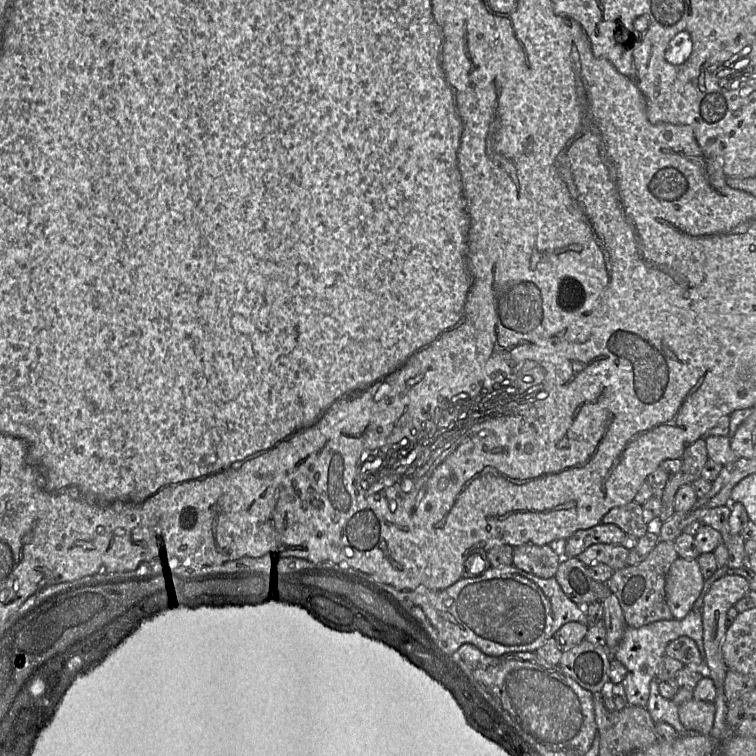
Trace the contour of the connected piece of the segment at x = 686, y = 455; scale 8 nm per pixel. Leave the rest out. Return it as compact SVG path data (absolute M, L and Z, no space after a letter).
M699 438L686 447L681 457L680 470L671 475L661 497L659 523L668 521L675 513L674 500L678 489L685 484L692 484L701 477L702 469L708 460L705 438Z

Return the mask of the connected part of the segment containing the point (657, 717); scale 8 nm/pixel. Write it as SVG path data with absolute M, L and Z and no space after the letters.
M654 679L650 683L650 694L647 710L654 723L665 722L671 725L680 736L688 734L688 730L680 721L678 706L671 700L661 696L659 692L659 681Z

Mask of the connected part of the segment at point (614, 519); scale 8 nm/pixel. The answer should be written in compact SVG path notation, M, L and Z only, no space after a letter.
M632 501L623 506L612 508L604 515L603 524L615 524L627 535L643 537L648 532L647 519L640 504Z

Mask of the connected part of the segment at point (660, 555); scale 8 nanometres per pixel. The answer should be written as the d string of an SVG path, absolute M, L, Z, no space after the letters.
M660 541L639 564L614 571L607 582L619 601L624 619L629 627L639 628L660 620L673 620L666 601L666 575L672 563L679 557L673 541Z

